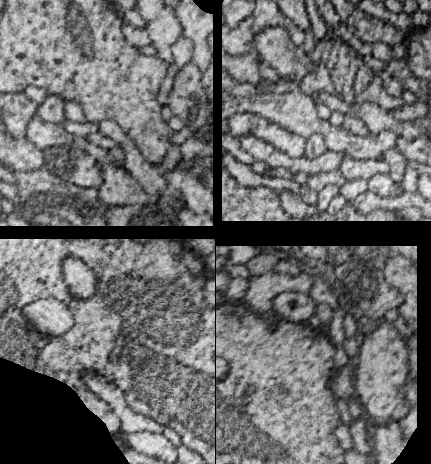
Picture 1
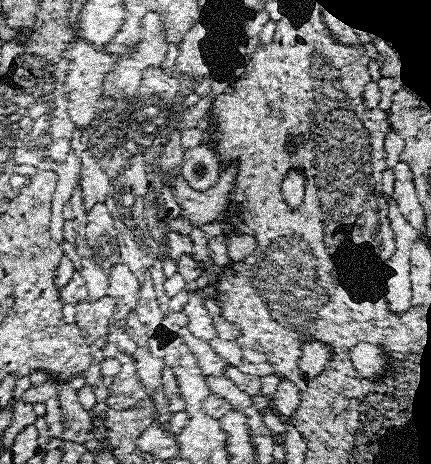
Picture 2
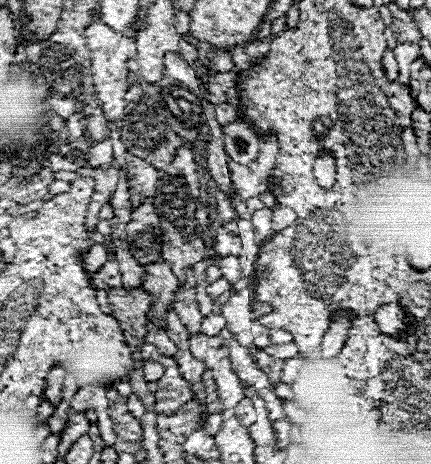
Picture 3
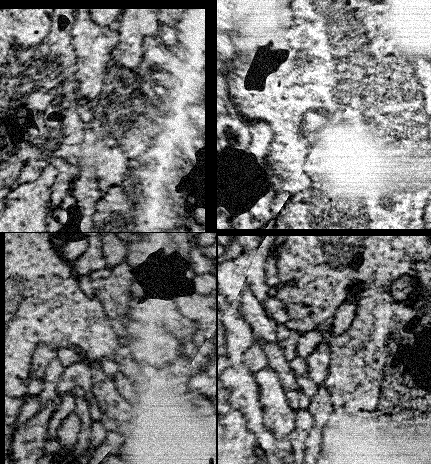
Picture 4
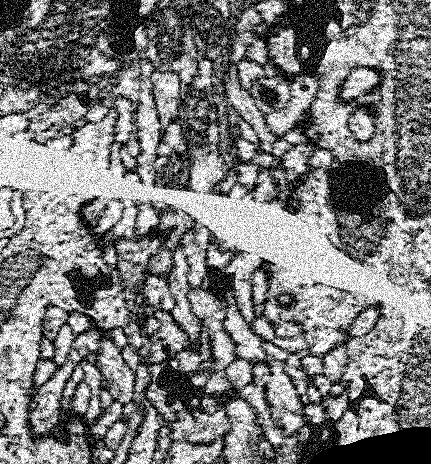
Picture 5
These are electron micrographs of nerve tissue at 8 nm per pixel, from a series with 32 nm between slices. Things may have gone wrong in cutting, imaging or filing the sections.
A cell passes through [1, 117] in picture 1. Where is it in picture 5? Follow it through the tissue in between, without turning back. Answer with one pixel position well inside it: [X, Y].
[134, 256]

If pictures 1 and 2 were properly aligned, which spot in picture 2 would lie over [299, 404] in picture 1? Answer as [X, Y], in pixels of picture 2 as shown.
[271, 83]

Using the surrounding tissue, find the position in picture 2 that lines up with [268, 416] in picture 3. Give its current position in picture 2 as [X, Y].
[248, 431]

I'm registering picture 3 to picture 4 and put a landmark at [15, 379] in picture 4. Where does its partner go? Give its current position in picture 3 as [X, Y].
[29, 397]

